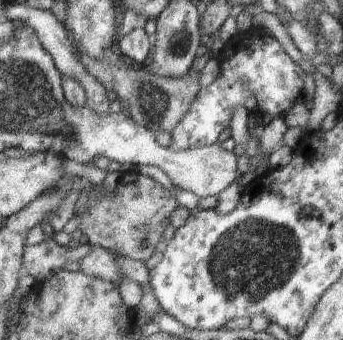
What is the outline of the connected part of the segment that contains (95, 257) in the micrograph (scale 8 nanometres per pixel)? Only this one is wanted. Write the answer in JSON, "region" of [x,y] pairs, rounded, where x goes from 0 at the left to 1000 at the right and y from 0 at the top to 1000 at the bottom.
{"region":[[[265,724],[265,741],[227,765],[233,794],[254,812],[277,812],[277,818],[294,818],[294,824],[318,824],[329,835],[350,835],[359,821],[353,782],[341,776],[332,747],[292,724]]]}

